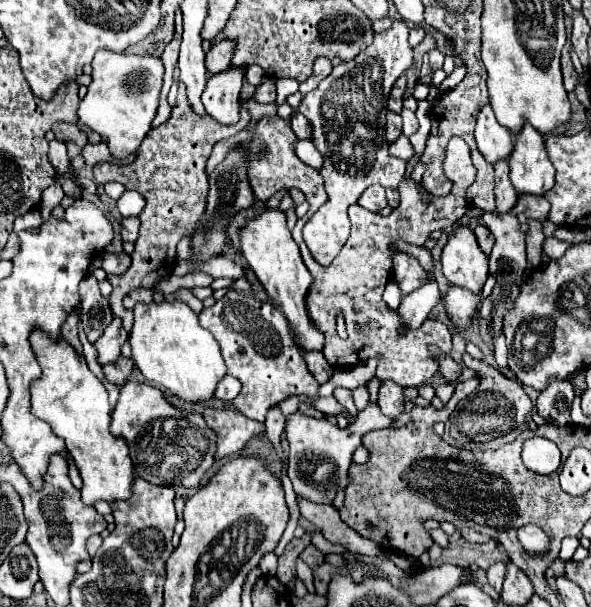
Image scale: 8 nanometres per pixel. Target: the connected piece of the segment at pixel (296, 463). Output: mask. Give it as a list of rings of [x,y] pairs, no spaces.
[[[378,402],[368,404],[354,424],[338,428],[328,420],[318,420],[302,412],[294,412],[286,418],[286,440],[290,446],[288,476],[294,484],[294,492],[318,504],[332,504],[338,488],[348,486],[348,468],[352,464],[352,452],[362,444],[362,436],[376,428],[388,428],[394,420],[380,412]]]

